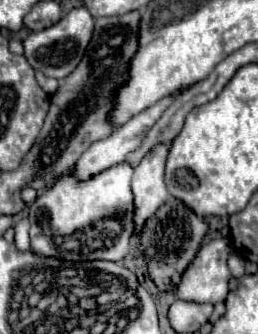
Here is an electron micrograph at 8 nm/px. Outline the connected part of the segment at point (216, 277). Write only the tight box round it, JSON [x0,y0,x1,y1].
[175,239,233,303]

